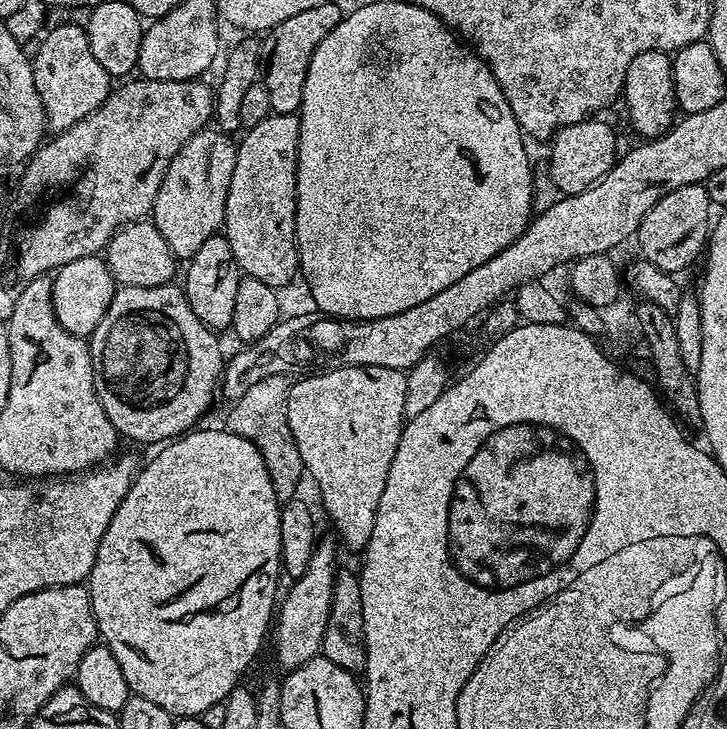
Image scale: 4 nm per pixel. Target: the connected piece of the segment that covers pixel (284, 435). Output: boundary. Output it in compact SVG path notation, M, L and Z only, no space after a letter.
M272 376L269 380L254 382L240 400L231 405L228 412L227 431L238 434L256 444L256 449L266 462L266 470L272 479L277 498L287 502L297 495L300 479L305 479L302 454L298 454L298 446L294 442L294 434L290 434L288 421L288 389L289 381L282 376Z

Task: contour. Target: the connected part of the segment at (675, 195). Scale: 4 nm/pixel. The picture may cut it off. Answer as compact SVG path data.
M704 184L678 186L678 190L670 190L670 194L658 198L636 231L634 240L640 243L639 255L658 266L658 270L680 274L683 268L690 267L696 259L699 261L705 251L710 239L708 208L710 201Z

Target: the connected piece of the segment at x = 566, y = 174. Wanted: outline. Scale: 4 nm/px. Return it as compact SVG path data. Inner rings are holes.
M600 118L583 120L581 123L560 128L553 136L550 147L548 167L551 178L564 196L573 196L592 188L613 168L619 153L613 128L600 121Z

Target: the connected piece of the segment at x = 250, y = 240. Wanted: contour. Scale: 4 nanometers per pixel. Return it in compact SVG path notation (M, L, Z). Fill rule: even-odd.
M273 114L258 126L243 133L234 162L234 174L230 178L230 190L226 194L226 210L222 235L230 242L234 258L241 273L266 282L266 286L283 290L292 279L297 279L300 255L296 253L296 163L300 145L300 117L296 114Z

